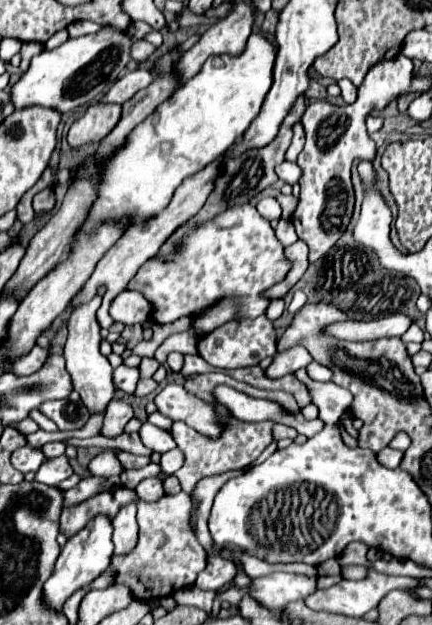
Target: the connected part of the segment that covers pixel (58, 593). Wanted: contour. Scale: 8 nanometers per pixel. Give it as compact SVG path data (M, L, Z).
M96 515L94 519L88 521L88 525L84 529L80 529L78 533L74 533L68 543L62 547L54 573L48 579L48 583L44 583L44 601L54 607L54 609L62 609L64 601L82 585L92 583L108 565L110 565L110 557L112 557L112 521L108 515Z

